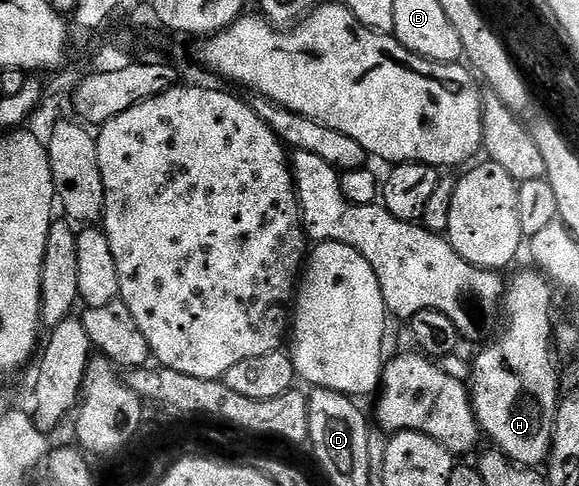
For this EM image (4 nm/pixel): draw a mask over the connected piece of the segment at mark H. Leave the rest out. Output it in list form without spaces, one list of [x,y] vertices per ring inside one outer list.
[[[543,273],[520,274],[513,282],[507,283],[502,299],[502,318],[504,314],[504,331],[493,340],[489,346],[484,346],[480,350],[480,355],[474,358],[474,369],[470,379],[470,393],[472,396],[472,411],[476,417],[477,424],[480,425],[483,437],[488,438],[493,447],[504,454],[508,459],[518,466],[539,467],[547,463],[548,453],[552,447],[552,429],[554,428],[554,416],[556,409],[560,406],[562,389],[560,390],[560,374],[556,371],[556,358],[552,355],[552,346],[554,347],[554,325],[552,326],[552,290],[549,279]]]

